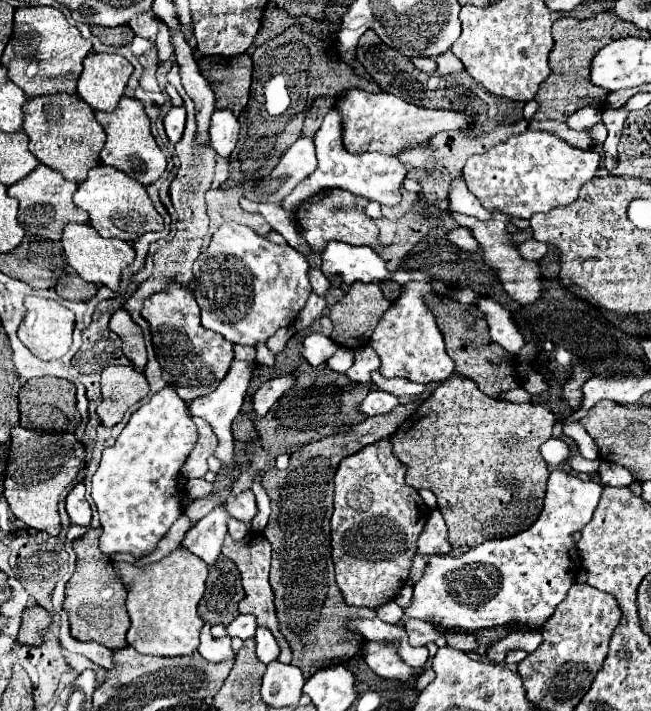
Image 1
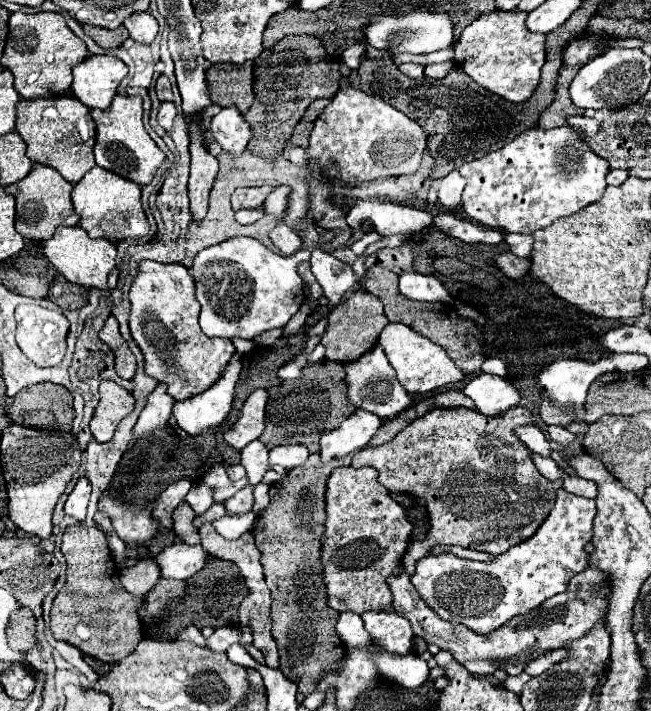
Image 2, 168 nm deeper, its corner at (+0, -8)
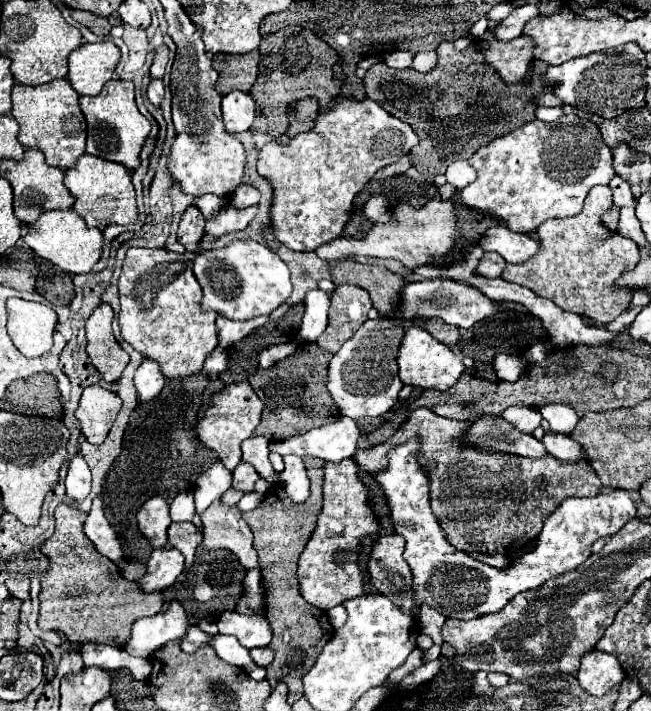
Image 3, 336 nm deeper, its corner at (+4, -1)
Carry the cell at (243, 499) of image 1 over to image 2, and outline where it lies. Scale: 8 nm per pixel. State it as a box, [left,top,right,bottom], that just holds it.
[224,485,254,515]

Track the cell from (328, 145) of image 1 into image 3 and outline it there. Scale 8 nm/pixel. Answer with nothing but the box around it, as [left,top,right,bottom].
[206,206,258,238]

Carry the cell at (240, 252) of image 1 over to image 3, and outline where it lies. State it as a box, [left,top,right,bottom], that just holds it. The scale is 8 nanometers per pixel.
[194,240,292,320]

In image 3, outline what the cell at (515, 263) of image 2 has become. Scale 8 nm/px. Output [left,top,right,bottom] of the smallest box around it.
[476,252,506,278]

